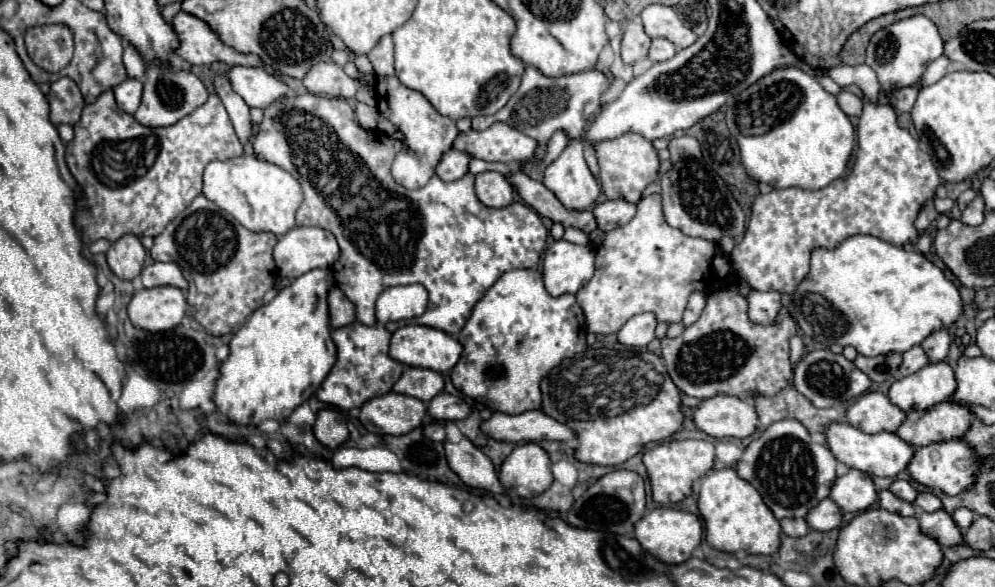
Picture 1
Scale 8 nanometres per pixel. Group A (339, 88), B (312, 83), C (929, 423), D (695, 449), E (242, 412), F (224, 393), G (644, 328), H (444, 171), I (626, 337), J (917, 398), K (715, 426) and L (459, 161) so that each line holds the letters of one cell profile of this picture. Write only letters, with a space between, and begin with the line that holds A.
A B
C
D
E F
G I
H L
J
K

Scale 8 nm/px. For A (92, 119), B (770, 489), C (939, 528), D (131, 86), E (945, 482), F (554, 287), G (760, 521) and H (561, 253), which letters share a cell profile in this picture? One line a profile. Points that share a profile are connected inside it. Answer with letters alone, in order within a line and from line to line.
A
B
C
D
E
F H
G

